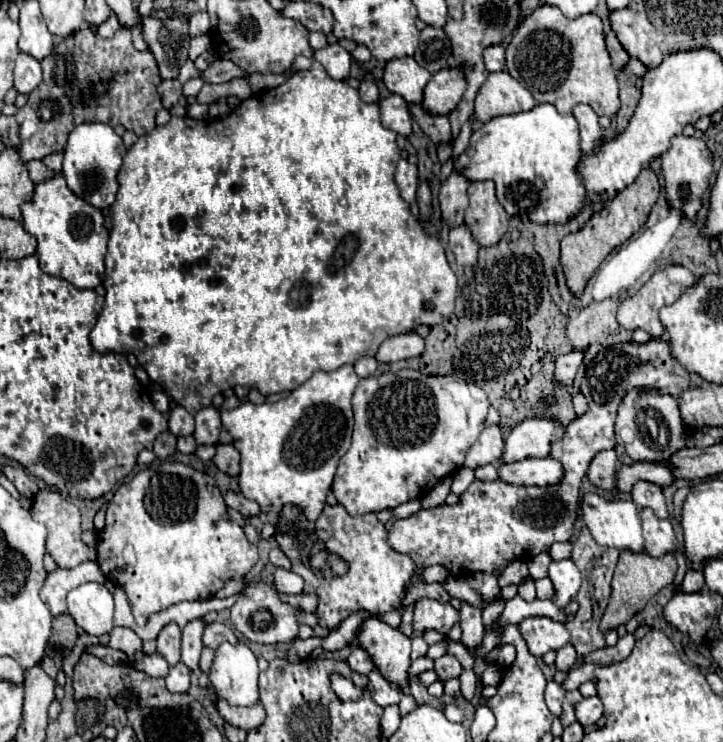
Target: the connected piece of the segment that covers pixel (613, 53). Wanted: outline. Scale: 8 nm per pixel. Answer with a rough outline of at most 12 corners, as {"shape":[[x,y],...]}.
{"shape":[[612,28],[606,34],[606,46],[614,68],[622,70],[630,56],[618,42]]}

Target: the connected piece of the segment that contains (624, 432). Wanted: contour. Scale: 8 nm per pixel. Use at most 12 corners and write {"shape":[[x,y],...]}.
{"shape":[[628,392],[616,440],[638,462],[686,446],[676,398]]}

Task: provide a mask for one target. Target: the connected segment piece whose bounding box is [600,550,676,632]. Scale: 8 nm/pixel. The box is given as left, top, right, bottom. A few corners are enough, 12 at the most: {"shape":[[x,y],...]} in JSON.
{"shape":[[622,550],[602,632],[628,624],[676,576],[674,554]]}

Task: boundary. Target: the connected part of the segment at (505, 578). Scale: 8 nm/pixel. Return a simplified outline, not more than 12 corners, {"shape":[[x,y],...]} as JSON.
{"shape":[[512,560],[498,578],[500,586],[520,584],[528,576],[522,560]]}

